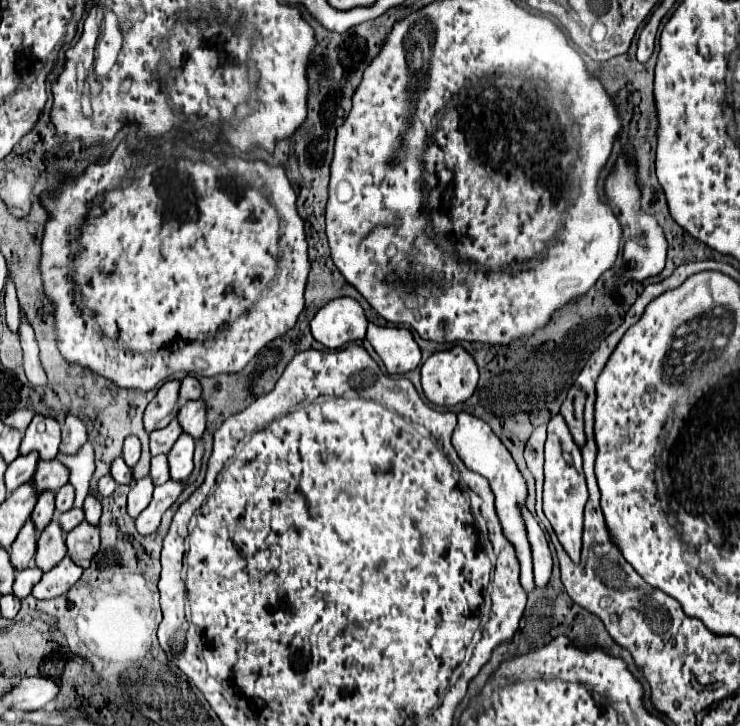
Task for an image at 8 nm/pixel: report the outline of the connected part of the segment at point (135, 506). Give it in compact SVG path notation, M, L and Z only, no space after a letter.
M149 476L139 478L129 492L129 502L127 502L127 510L133 518L137 518L145 506L151 502L151 494L153 494L153 480Z

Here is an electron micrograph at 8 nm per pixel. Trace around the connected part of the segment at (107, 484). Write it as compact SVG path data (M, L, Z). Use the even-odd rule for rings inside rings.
M107 474L107 476L103 476L103 478L99 480L97 488L99 488L99 494L101 494L101 496L111 496L111 494L115 492L115 488L117 488L117 482L111 478L111 474Z

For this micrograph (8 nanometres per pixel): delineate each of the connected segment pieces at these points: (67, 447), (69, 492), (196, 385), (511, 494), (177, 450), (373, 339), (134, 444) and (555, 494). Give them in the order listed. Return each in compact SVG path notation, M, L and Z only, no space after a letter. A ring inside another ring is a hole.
M67 414L67 420L61 428L61 446L59 452L73 454L87 442L87 426L77 414Z
M65 484L57 494L55 494L55 510L59 514L67 512L73 508L73 500L75 500L75 488L71 484Z
M185 376L181 382L181 392L179 392L179 404L187 400L199 400L201 398L201 382L195 376Z
M459 412L457 414L457 426L455 426L455 432L453 432L453 448L457 450L459 458L463 460L463 464L485 476L491 484L491 490L495 494L495 510L497 510L497 516L499 516L499 522L501 522L501 528L503 528L503 534L505 538L513 544L515 552L517 552L517 560L519 560L519 566L521 566L521 586L529 592L535 588L535 582L533 582L533 570L531 570L531 546L525 538L525 530L523 530L523 520L521 520L521 514L519 514L519 504L525 502L527 498L527 488L525 488L525 480L521 476L521 472L517 470L515 466L515 460L511 458L511 454L507 454L507 448L503 446L503 442L499 442L499 438L491 432L491 428L467 414L467 412Z
M181 434L169 454L169 470L173 480L187 478L187 474L191 474L193 452L195 452L195 440L189 434Z
M369 324L367 340L383 360L389 374L405 374L421 362L421 350L407 328Z
M131 434L131 436L125 438L123 458L125 458L125 462L127 462L129 466L135 466L137 460L139 460L139 456L141 456L141 442L139 442L139 438L137 438L135 434Z
M561 414L551 418L547 424L545 442L545 490L543 490L543 512L551 522L559 542L573 562L579 562L581 554L581 532L583 532L583 508L587 502L587 486L581 462L581 450L575 444Z

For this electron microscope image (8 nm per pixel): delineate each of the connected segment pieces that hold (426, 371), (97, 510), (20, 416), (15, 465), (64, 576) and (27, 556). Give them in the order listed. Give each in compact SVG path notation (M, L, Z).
M453 346L451 350L445 350L445 352L435 352L421 366L423 392L425 392L427 400L437 406L453 406L453 404L459 404L459 402L465 402L467 398L471 398L471 394L475 392L475 386L477 386L477 378L479 378L477 364L475 364L473 356L461 346Z
M89 494L89 496L85 498L83 510L85 510L85 520L87 520L89 524L99 524L103 506L101 506L101 500L99 500L95 494Z
M21 408L21 410L11 412L11 414L5 418L5 424L25 432L25 430L27 430L27 426L29 426L29 422L33 420L33 416L35 416L35 410L31 410L31 408Z
M31 452L31 454L25 454L25 456L15 458L15 460L9 464L7 472L5 472L7 490L13 492L13 490L19 488L23 482L31 480L31 478L35 476L37 462L39 462L39 454L37 454L37 452Z
M67 554L55 568L51 568L47 574L43 574L39 584L33 588L33 596L39 600L61 596L81 578L81 572L83 572L83 568L77 566L75 562L71 562L71 556Z
M27 520L25 526L23 526L23 530L19 532L19 538L15 538L15 542L11 546L11 562L13 562L13 566L17 570L23 570L23 568L31 566L35 550L37 550L35 524Z

